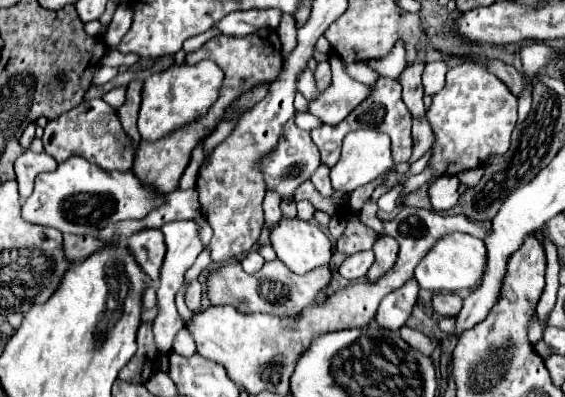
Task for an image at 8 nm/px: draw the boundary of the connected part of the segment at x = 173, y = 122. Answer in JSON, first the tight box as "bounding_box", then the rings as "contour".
{"bounding_box":[139,61,223,141],"contour":[[[201,61],[197,65],[171,65],[165,71],[151,73],[143,81],[141,109],[139,109],[139,133],[145,141],[157,141],[177,127],[201,117],[219,97],[223,83],[223,71],[213,61]]]}

